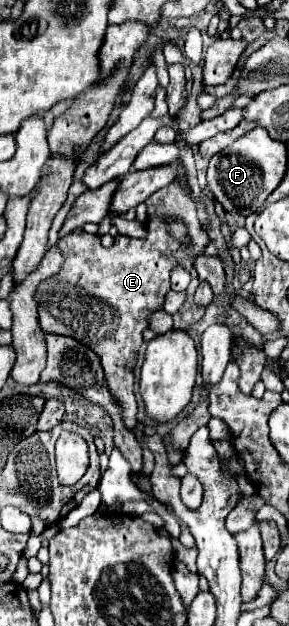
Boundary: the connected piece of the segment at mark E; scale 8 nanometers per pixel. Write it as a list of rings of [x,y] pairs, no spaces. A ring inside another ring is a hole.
[[[177,180],[157,190],[145,204],[147,238],[139,240],[117,234],[115,244],[105,248],[97,234],[71,232],[59,240],[61,252],[65,254],[65,266],[37,290],[41,328],[47,334],[63,334],[85,342],[85,346],[99,354],[109,390],[121,402],[125,424],[131,430],[135,430],[137,424],[133,366],[143,344],[141,332],[147,328],[147,316],[163,308],[165,294],[171,290],[169,272],[173,262],[185,262],[185,266],[191,268],[193,260],[209,244],[207,232],[201,230],[203,226],[197,218],[193,196]],[[171,216],[179,216],[187,226],[185,240],[177,240],[167,232],[167,220]]]

